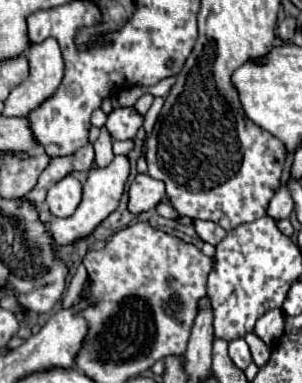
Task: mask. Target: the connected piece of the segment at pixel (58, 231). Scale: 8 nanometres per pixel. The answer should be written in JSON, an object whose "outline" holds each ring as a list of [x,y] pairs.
{"outline":[[[115,156],[113,162],[107,168],[93,168],[89,172],[89,176],[87,176],[87,182],[83,184],[83,200],[81,200],[79,208],[75,210],[75,214],[69,216],[69,218],[53,220],[53,224],[49,226],[49,230],[53,234],[53,240],[55,240],[55,246],[69,244],[73,240],[89,236],[95,230],[95,226],[101,224],[119,206],[119,198],[123,194],[123,186],[125,186],[127,174],[129,174],[127,156]]]}

